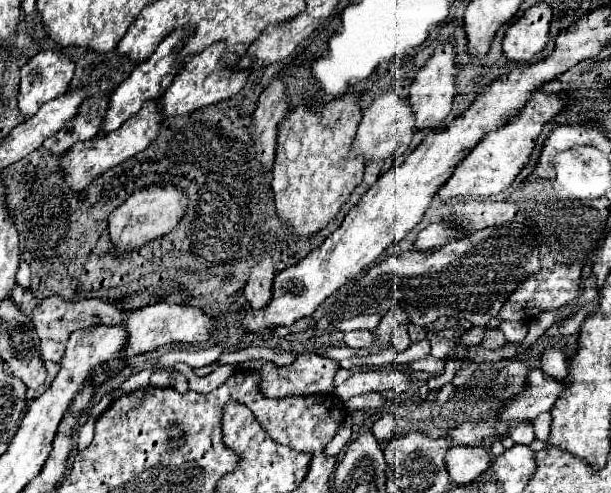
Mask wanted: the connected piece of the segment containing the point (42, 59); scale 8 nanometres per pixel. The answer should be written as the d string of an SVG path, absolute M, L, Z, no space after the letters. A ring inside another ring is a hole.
M53 49L37 53L21 69L21 89L19 89L19 109L25 117L37 113L37 109L63 95L75 73L75 63Z

